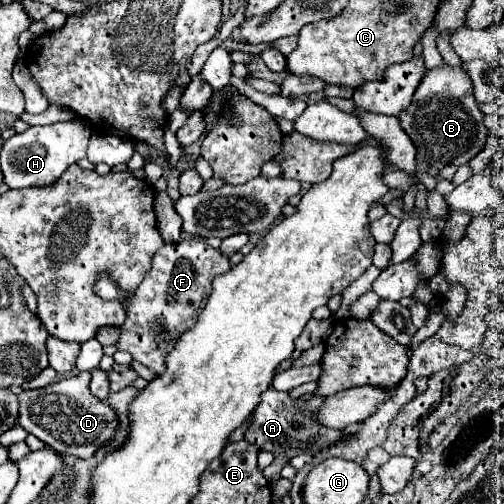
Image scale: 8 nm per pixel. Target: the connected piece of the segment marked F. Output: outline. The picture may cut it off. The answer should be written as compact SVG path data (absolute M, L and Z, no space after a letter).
M186 239L174 245L164 245L158 253L154 253L152 269L136 291L120 289L118 283L110 279L110 273L102 271L102 275L98 275L98 283L94 283L94 293L102 301L118 299L126 307L126 321L120 327L120 339L116 347L120 351L128 351L134 361L146 365L156 377L162 375L166 369L164 359L172 349L166 345L176 341L196 323L212 291L212 279L220 273L226 273L230 267L230 257L222 255L218 249L212 249L206 241Z

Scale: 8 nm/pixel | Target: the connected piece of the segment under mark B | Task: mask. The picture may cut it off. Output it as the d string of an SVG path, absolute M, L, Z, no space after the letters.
M444 63L426 71L422 77L410 107L398 115L402 129L418 149L416 163L422 169L440 171L446 165L460 167L484 149L488 141L488 129L484 125L484 113L480 111L472 93L472 79L462 67Z

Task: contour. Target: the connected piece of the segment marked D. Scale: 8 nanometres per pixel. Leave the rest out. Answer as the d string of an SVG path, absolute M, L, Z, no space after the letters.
M82 371L76 377L62 379L42 389L24 391L18 395L18 423L26 433L36 435L40 441L46 443L58 455L70 455L88 459L94 451L106 443L116 431L116 413L110 405L96 399L90 389L90 371Z

